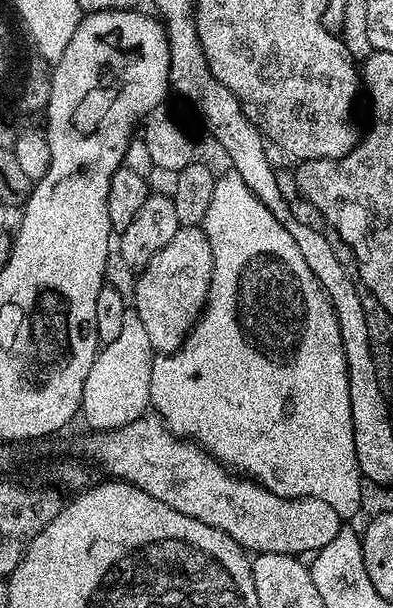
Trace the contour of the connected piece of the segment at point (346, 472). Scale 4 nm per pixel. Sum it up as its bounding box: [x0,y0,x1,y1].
[149,172,365,519]

